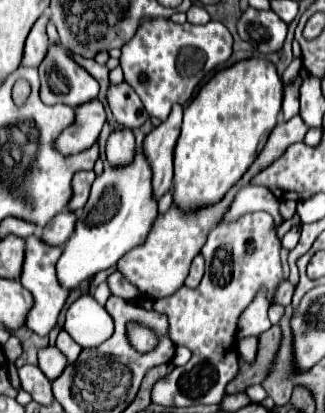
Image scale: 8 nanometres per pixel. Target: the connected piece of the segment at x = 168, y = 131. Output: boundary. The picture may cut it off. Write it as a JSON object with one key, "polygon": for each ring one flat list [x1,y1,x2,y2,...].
{"polygon":[[174,105,170,117,156,127,144,139,144,153,152,163,152,187,154,197,160,199,172,187,172,159,174,159,174,145,180,135,182,125,182,105]]}

